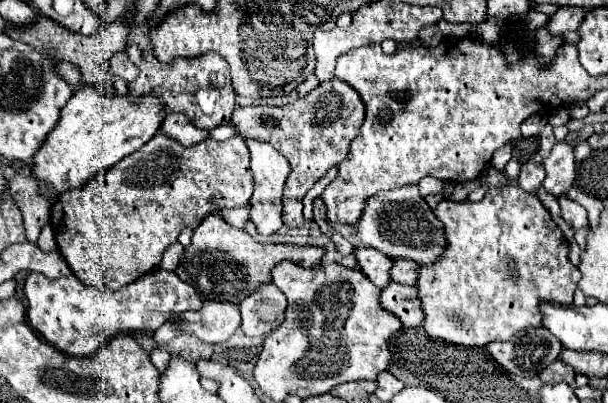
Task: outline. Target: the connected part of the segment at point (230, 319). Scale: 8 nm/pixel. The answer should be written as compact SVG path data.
M204 302L200 310L184 314L184 324L162 324L154 332L154 340L162 346L178 334L192 334L208 344L218 344L228 340L240 328L240 310L230 302Z

